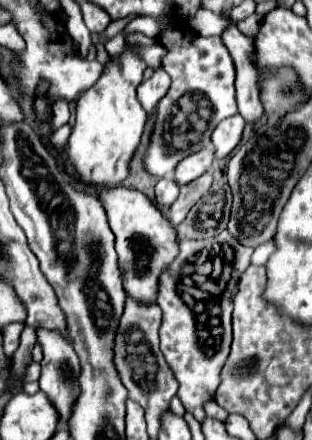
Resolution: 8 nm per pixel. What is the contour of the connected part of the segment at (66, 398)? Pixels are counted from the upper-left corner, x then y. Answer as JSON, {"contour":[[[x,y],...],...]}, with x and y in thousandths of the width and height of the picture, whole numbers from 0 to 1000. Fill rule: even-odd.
{"contour":[[[112,743],[119,757],[119,780],[138,793],[138,820],[131,820],[131,889],[163,898],[163,911],[176,916],[189,943],[196,943],[196,961],[215,961],[215,934],[228,934],[228,916],[240,911],[240,898],[253,893],[253,816],[228,789],[228,780],[189,757],[189,752],[163,752],[144,743]]]}

